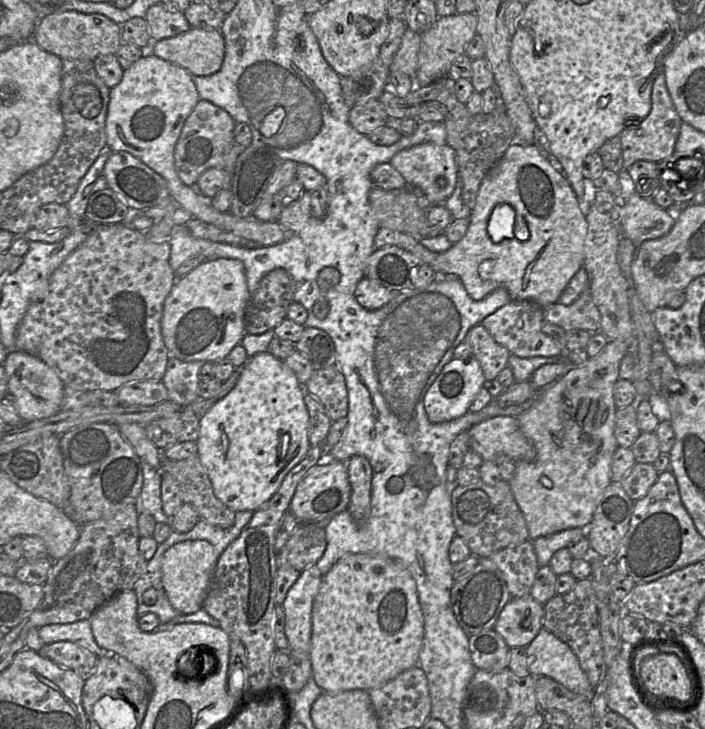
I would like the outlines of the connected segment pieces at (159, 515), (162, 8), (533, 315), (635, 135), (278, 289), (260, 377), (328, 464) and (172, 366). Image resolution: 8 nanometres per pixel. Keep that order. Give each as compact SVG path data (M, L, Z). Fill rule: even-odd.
M142 462L143 484L138 497L140 511L151 514L156 522L170 524L169 518L162 509L161 474L162 471Z
M163 3L151 6L144 18L154 41L177 36L191 28L182 12L169 11Z
M511 301L486 317L481 324L493 339L520 358L562 356L565 347L560 346L542 331L543 308L532 301Z
M661 71L653 83L650 113L644 119L626 119L625 127L619 134L624 171L626 172L638 160L658 163L673 154L682 123L667 89L665 75Z
M277 268L268 272L248 302L245 332L259 335L278 326L287 318L294 292L295 282L286 270Z
M269 351L249 358L235 387L199 420L198 456L215 496L234 512L256 511L310 448L304 385Z
M321 460L307 471L299 481L291 499L289 511L298 522L319 522L345 511L351 497L351 485L347 463L337 460Z
M170 357L161 380L167 389L168 400L187 406L199 398L197 393L201 382L199 372L204 363L203 361L184 362Z

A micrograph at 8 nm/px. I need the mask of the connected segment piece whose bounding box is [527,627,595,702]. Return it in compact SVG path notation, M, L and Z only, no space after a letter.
M542 627L535 639L527 646L527 655L530 675L552 678L575 693L591 697L592 702L595 687L590 684L576 654L567 643L559 639L551 631Z

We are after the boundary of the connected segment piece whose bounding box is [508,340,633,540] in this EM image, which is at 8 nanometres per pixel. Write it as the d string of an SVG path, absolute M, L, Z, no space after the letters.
M608 341L600 354L589 357L584 364L572 367L527 411L517 417L522 433L535 448L536 458L531 462L516 462L514 477L508 484L524 515L530 540L570 528L587 529L604 491L612 483L611 463L618 447L614 434L617 407L613 393L619 379L620 363L632 341Z

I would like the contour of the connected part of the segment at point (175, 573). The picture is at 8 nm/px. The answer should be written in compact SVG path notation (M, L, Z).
M185 540L168 548L162 559L162 585L171 605L188 615L202 608L216 568L218 557L213 545L207 540Z

